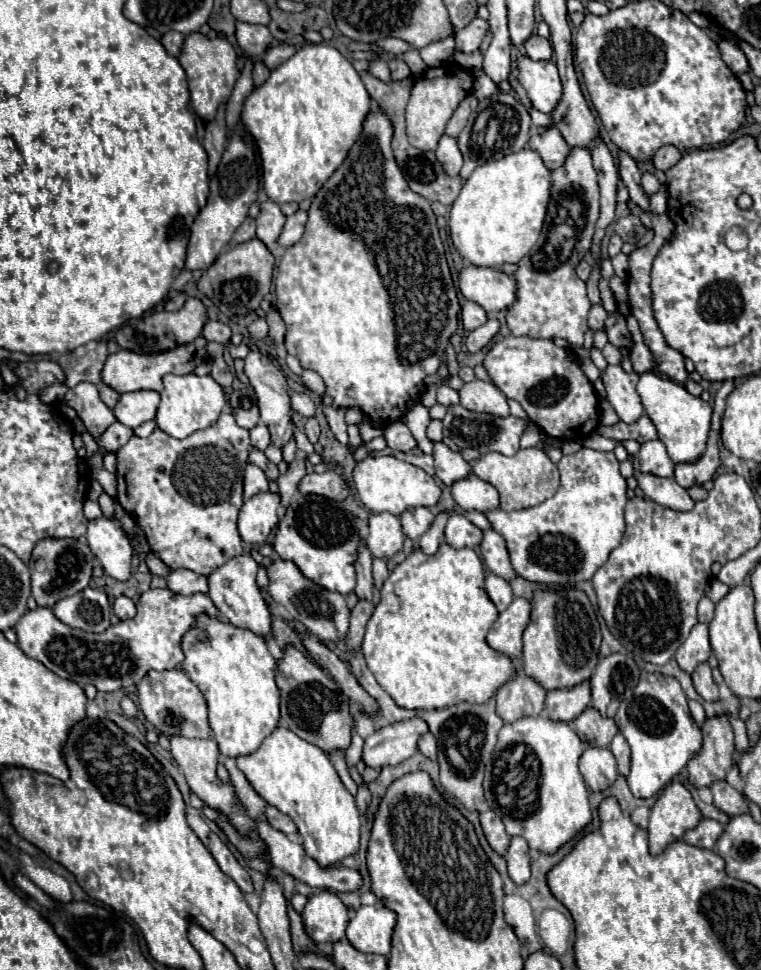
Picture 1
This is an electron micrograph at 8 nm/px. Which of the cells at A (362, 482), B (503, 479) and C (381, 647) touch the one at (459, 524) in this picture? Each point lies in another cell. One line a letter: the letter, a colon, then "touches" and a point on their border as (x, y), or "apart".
A: apart
B: apart
C: touches (458, 548)

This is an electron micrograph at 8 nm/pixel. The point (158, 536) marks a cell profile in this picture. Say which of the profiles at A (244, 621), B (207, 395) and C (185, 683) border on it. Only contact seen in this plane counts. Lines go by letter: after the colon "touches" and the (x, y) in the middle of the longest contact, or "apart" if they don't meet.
A: touches (225, 562)
B: touches (193, 432)
C: apart

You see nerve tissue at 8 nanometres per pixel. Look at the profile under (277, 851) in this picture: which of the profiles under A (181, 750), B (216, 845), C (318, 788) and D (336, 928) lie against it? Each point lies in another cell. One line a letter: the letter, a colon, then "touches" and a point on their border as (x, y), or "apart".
A: touches (256, 827)
B: apart
C: touches (316, 859)
D: touches (330, 890)

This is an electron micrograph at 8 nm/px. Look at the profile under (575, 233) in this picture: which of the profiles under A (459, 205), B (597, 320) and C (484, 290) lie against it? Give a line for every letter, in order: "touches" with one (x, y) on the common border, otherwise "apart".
A: touches (543, 220)
B: touches (587, 317)
C: touches (516, 292)

